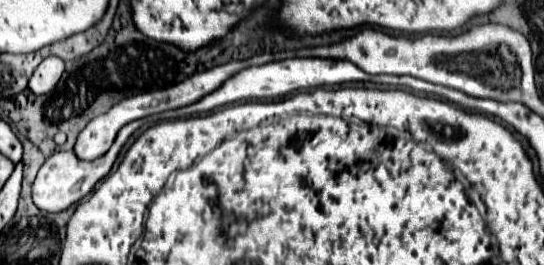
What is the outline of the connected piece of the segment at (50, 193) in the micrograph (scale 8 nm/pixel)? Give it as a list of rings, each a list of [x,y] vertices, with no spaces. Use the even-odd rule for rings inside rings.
[[[139,119],[139,121],[133,121],[133,123],[125,125],[125,127],[117,133],[111,149],[109,149],[103,157],[99,157],[99,159],[95,159],[95,161],[89,161],[89,163],[77,159],[73,151],[53,153],[53,155],[43,163],[43,167],[39,169],[37,179],[35,179],[35,183],[33,183],[33,203],[35,203],[41,211],[45,211],[45,213],[61,213],[61,211],[65,211],[67,207],[79,203],[79,201],[97,185],[97,181],[101,181],[101,179],[111,171],[111,167],[113,167],[113,163],[115,163],[121,147],[125,145],[125,141],[127,141],[139,127],[143,127],[143,125],[145,125],[145,119]]]

